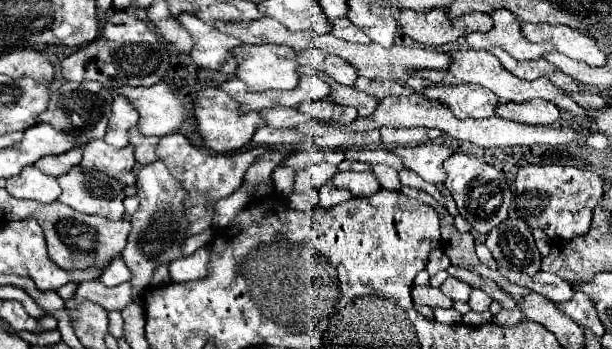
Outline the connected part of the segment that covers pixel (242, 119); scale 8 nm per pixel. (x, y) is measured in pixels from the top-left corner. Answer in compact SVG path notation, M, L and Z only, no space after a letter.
M206 88L196 96L198 100L194 104L194 114L198 122L198 134L204 138L204 144L214 152L232 152L246 146L252 140L256 128L262 124L258 112L238 112L238 102L220 88Z

